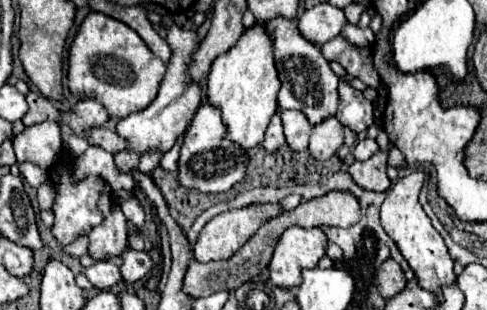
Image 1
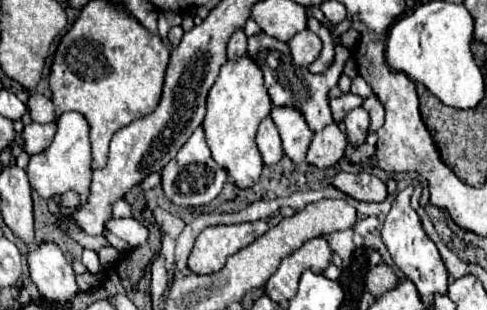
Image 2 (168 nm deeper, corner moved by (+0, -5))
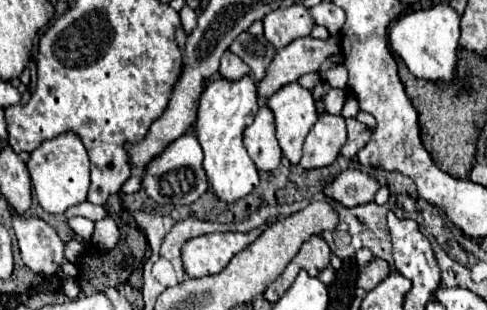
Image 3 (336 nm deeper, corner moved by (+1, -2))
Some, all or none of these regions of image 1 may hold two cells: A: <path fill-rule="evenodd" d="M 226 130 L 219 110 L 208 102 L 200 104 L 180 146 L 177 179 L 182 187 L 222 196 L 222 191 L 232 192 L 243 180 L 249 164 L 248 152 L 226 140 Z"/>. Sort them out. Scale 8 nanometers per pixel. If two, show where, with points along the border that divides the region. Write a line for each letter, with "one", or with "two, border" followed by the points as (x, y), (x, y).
A: one

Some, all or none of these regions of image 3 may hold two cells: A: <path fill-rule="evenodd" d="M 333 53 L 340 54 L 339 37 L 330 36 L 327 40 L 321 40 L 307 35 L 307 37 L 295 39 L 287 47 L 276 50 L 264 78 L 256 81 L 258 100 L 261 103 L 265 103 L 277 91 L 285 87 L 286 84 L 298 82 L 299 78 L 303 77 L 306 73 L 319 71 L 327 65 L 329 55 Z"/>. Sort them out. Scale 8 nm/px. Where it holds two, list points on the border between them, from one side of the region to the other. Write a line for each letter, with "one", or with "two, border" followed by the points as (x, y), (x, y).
A: one

